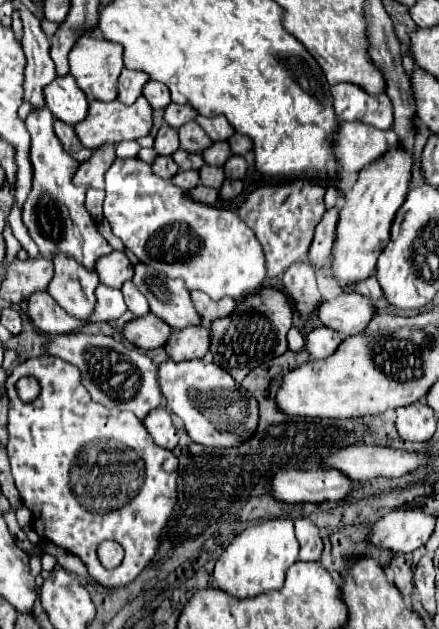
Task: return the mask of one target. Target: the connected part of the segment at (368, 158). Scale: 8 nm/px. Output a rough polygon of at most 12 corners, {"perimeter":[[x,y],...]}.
{"perimeter":[[340,121],[334,157],[358,173],[394,147],[394,131]]}

